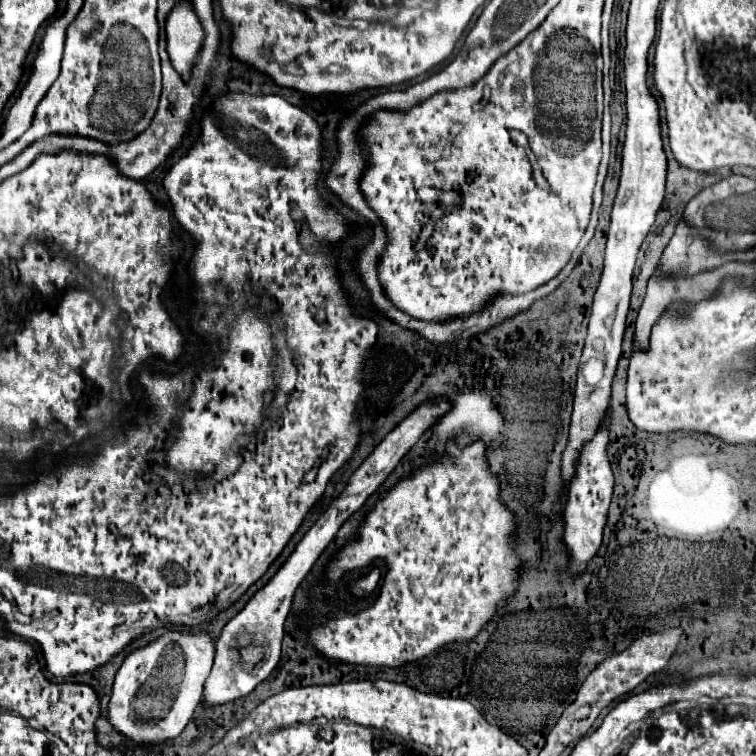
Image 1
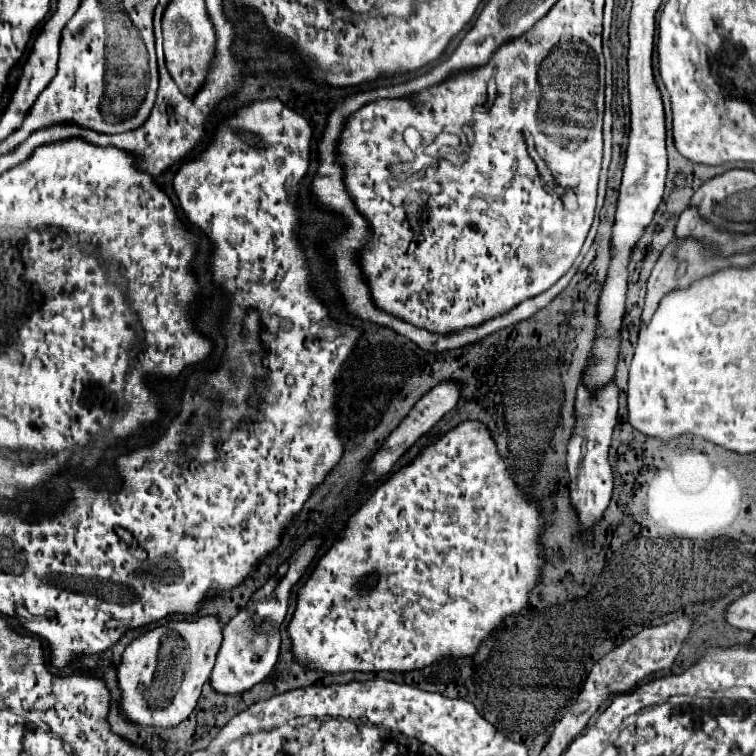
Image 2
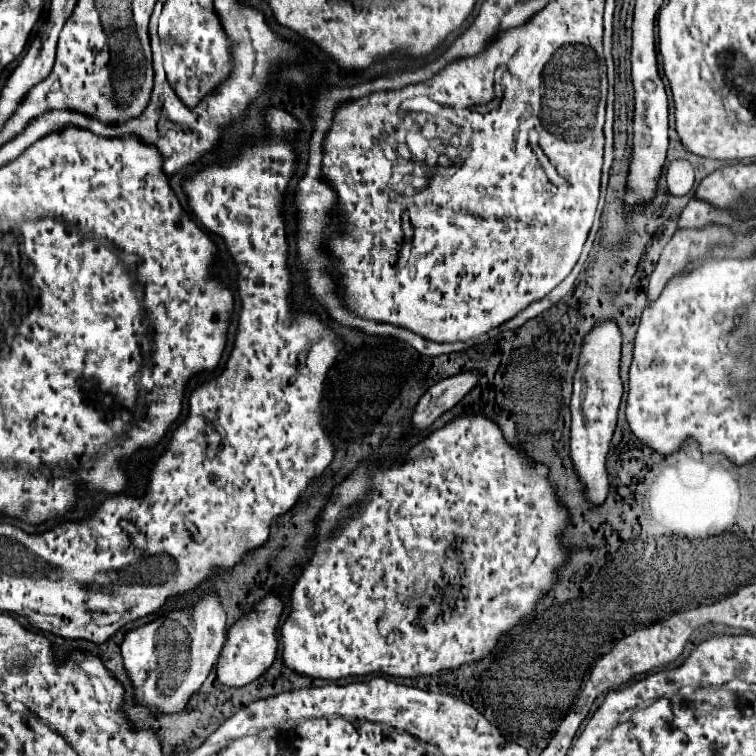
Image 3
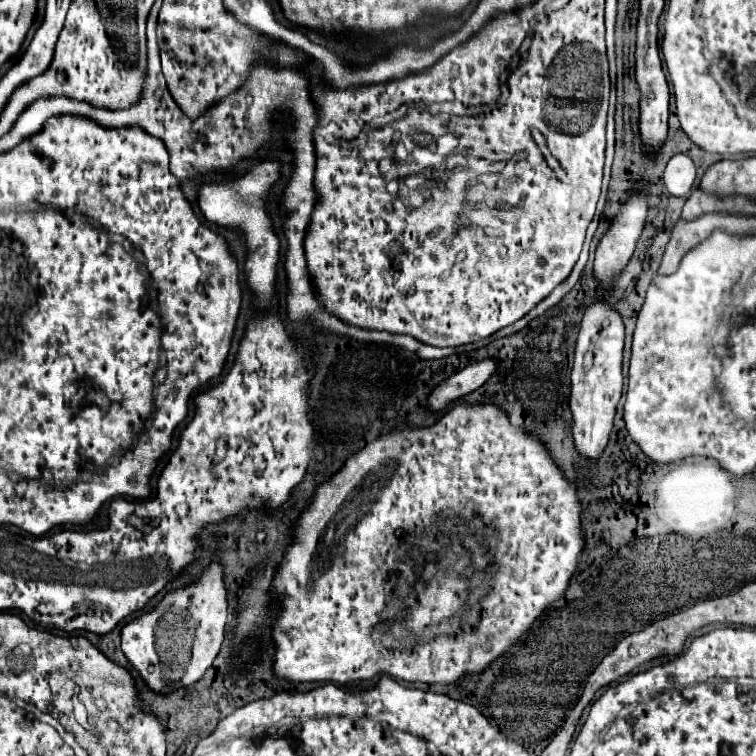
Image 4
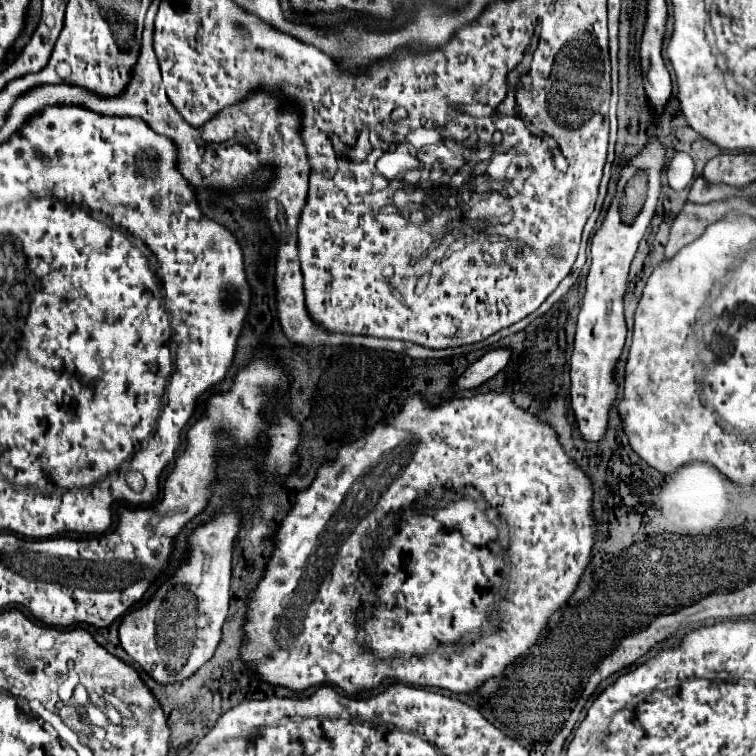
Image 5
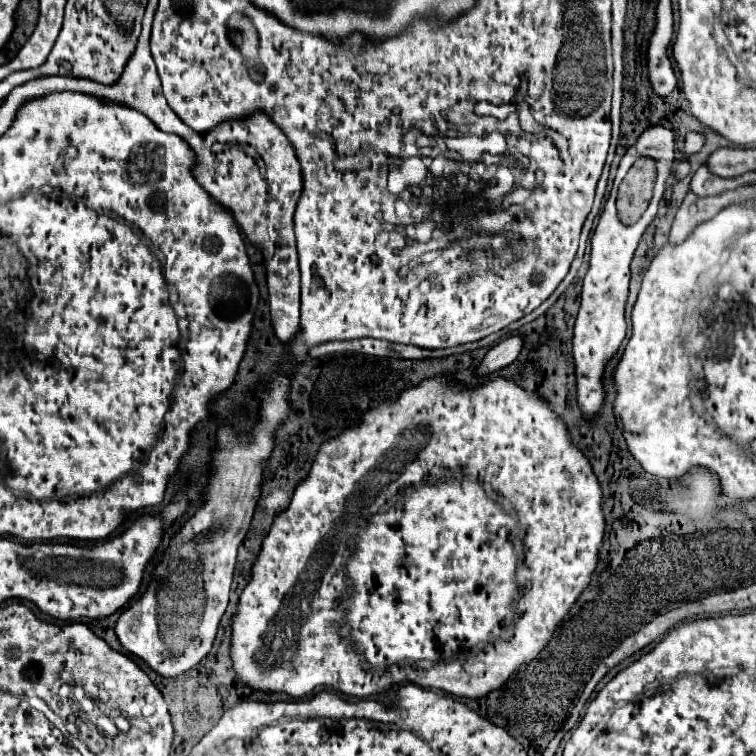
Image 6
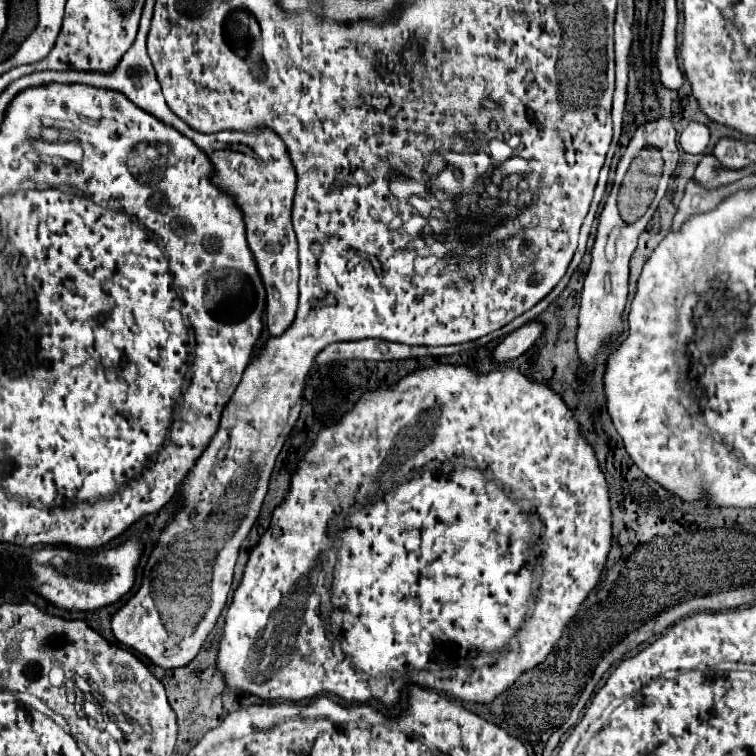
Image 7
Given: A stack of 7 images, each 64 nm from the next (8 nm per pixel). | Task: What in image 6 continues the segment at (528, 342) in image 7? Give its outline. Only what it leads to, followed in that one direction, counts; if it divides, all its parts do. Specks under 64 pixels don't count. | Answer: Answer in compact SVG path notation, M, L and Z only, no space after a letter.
M508 336L506 340L502 340L500 344L492 346L484 360L480 362L480 366L476 368L476 376L488 376L492 372L502 370L504 366L512 364L516 360L516 356L520 354L520 348L524 344L524 336Z

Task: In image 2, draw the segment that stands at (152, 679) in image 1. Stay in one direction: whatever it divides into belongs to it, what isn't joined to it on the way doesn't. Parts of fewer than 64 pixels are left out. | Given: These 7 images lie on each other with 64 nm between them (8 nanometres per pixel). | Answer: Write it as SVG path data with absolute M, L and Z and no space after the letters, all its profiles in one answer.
M214 616L196 622L164 622L164 626L132 640L118 668L118 686L122 690L118 712L140 728L174 728L184 722L196 708L202 686L210 678L220 644L222 624Z

